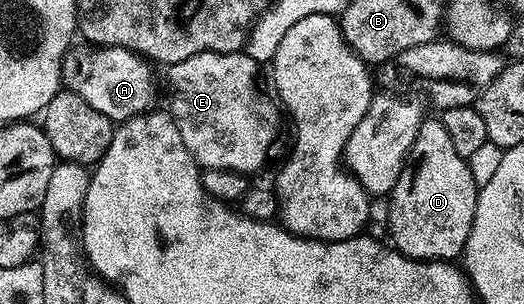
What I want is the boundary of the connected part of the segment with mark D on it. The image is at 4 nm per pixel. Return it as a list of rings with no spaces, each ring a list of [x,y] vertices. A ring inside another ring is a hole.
[[[428,116],[425,117],[424,123],[418,128],[418,136],[414,140],[414,144],[410,148],[408,158],[404,162],[402,172],[398,176],[398,180],[394,184],[392,193],[387,199],[388,202],[388,234],[392,237],[391,245],[399,250],[406,258],[417,258],[420,262],[446,262],[449,260],[456,260],[463,255],[464,245],[470,236],[470,228],[474,224],[474,212],[476,211],[476,196],[478,187],[474,176],[468,167],[468,159],[458,156],[458,152],[454,149],[454,144],[450,141],[450,136],[446,132],[446,128],[442,128],[439,117]]]

